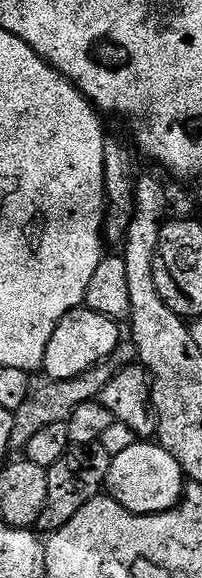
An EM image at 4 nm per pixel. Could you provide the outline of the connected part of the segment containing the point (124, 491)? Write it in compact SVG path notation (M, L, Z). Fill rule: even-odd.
M137 440L112 457L105 487L111 498L135 515L160 514L161 511L176 509L182 501L184 489L185 475L177 460L163 446L151 440Z

